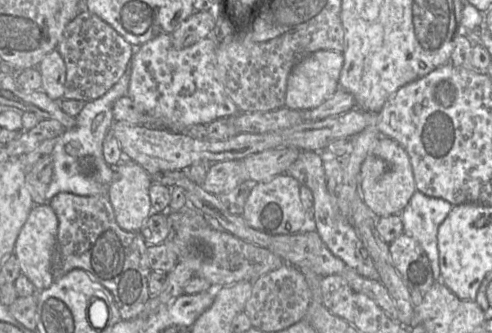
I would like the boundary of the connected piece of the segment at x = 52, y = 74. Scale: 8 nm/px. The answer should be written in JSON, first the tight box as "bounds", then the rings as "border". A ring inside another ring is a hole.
{"bounds":[36,49,66,100],"border":[[[54,49],[48,53],[36,68],[42,77],[41,90],[53,100],[63,100],[66,66],[58,50]]]}

